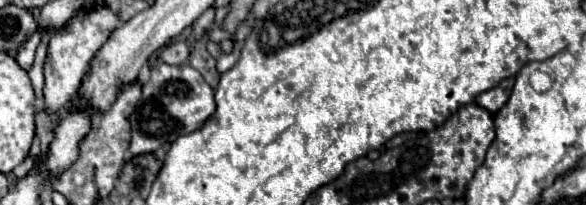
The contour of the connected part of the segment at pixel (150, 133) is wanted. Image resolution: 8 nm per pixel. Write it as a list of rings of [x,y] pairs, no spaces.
[[[164,62],[154,64],[150,80],[142,88],[138,108],[130,118],[132,122],[130,154],[140,156],[146,152],[154,152],[166,142],[174,142],[178,136],[202,128],[206,120],[214,114],[214,110],[216,110],[214,90],[206,84],[198,70],[194,70],[190,64],[180,66],[170,66]]]

